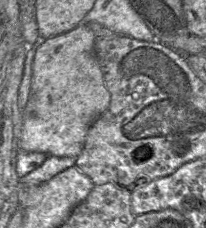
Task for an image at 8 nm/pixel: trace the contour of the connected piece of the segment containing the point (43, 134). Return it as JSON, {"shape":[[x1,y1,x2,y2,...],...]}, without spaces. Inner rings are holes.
{"shape":[[85,23,46,40,35,53,29,97,22,110,18,152,77,158,92,123,109,107,110,93,95,53,96,36]]}

